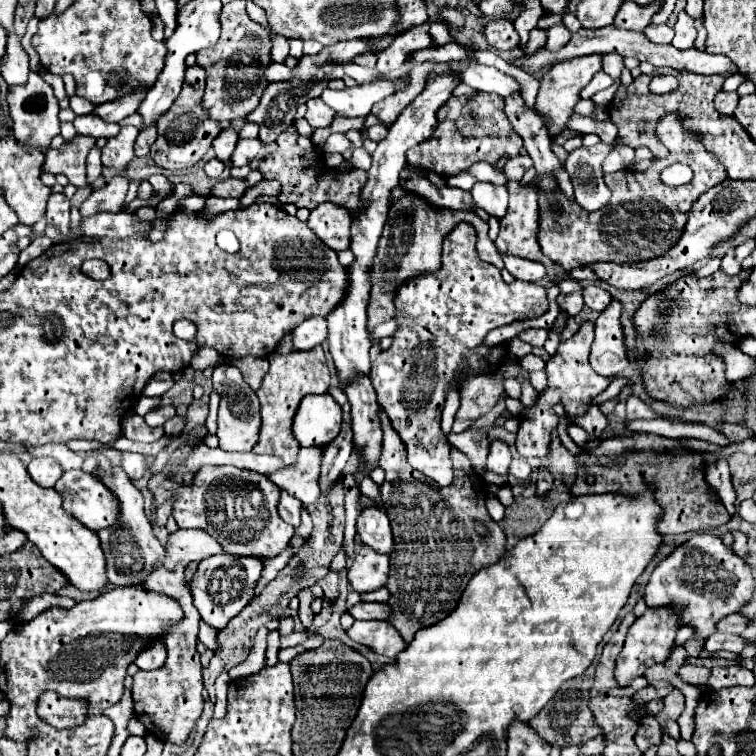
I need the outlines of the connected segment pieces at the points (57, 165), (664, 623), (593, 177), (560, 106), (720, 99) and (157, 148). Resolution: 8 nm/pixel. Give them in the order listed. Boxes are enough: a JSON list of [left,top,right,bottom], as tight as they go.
[[43,136,95,186],[615,608,681,686],[565,142,615,210],[535,56,601,138],[715,92,739,114],[151,66,223,170]]

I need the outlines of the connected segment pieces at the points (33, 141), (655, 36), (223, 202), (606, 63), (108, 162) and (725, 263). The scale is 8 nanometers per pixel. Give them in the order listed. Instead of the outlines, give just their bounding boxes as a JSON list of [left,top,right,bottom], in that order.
[[9,72,59,148],[643,24,673,44],[203,196,241,212],[603,54,623,82],[101,126,139,170],[721,252,741,276]]

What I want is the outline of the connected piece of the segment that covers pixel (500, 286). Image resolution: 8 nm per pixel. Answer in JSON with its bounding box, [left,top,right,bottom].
[369,221,547,486]

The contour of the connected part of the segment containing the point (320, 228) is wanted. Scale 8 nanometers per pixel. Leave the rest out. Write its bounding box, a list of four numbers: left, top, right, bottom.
[307,202,351,252]

